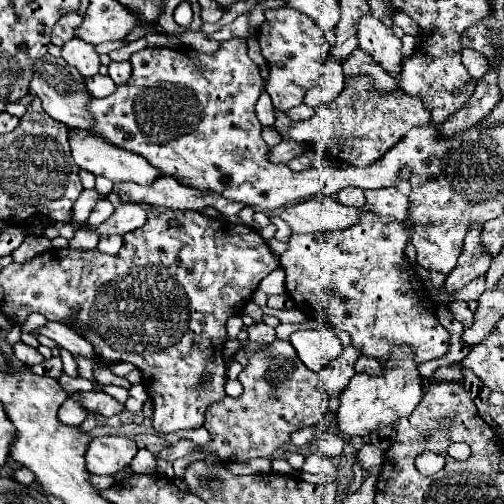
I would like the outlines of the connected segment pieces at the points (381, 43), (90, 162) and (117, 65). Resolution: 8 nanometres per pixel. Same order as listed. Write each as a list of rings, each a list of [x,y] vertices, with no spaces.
[[[364,16],[358,26],[358,42],[364,52],[368,52],[376,64],[380,64],[392,78],[402,72],[402,42],[394,32],[384,26],[374,16]]]
[[[70,130],[70,146],[72,146],[74,162],[80,168],[92,172],[94,176],[104,176],[112,182],[136,182],[142,186],[152,184],[160,176],[160,170],[154,168],[146,158],[134,152],[126,152],[122,148],[114,148],[112,144],[106,144],[104,140],[96,140],[96,136],[86,136],[86,132]]]
[[[110,62],[108,66],[108,76],[116,84],[124,84],[130,78],[130,62]]]

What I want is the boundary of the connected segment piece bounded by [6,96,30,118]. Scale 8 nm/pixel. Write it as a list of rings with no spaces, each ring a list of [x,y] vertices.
[[[26,96],[26,98],[18,98],[16,102],[12,102],[12,104],[6,106],[6,112],[12,114],[12,116],[18,116],[18,118],[20,118],[20,116],[26,112],[28,104],[30,104],[30,96]]]

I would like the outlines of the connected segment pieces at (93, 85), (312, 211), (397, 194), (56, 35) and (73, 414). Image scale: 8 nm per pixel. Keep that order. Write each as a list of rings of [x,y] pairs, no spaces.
[[[88,76],[84,78],[84,88],[86,88],[86,94],[92,96],[92,98],[104,98],[104,96],[110,96],[110,92],[114,90],[114,82],[108,78],[108,76]]]
[[[314,196],[292,206],[284,206],[282,220],[288,222],[292,234],[344,230],[358,220],[358,208],[346,208],[332,196]]]
[[[380,188],[380,190],[366,190],[366,204],[364,210],[392,216],[404,220],[408,216],[408,196],[404,196],[398,188]]]
[[[76,12],[62,16],[52,28],[52,44],[62,46],[66,40],[74,38],[74,28],[78,28],[78,22],[82,22],[82,16],[78,16]]]
[[[72,394],[58,410],[58,420],[66,426],[78,426],[86,420],[86,412],[82,412],[82,406],[78,404],[78,396]]]

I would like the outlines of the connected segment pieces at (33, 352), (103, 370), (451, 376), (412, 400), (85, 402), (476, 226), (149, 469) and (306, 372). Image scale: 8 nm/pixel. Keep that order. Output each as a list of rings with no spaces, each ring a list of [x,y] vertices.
[[[16,342],[16,344],[12,346],[12,350],[14,350],[14,356],[16,356],[20,362],[28,364],[28,366],[32,366],[32,364],[40,364],[40,362],[44,360],[36,348],[26,346],[24,342]]]
[[[99,365],[98,367],[95,367],[94,377],[98,381],[98,383],[102,385],[117,385],[117,386],[123,386],[127,389],[131,387],[131,384],[129,383],[126,378],[121,378],[115,376],[109,367],[107,365]]]
[[[440,366],[430,378],[426,378],[426,382],[424,382],[424,394],[426,394],[426,390],[428,390],[428,384],[432,384],[432,382],[444,382],[444,380],[454,380],[454,382],[462,382],[464,380],[464,374],[462,374],[462,368],[458,368],[458,366]]]
[[[394,348],[394,356],[384,362],[382,376],[356,374],[346,392],[340,396],[340,406],[336,410],[338,432],[342,436],[364,436],[366,430],[380,430],[396,424],[400,418],[408,416],[422,400],[422,378],[418,376],[418,366],[414,364],[412,348]]]
[[[80,390],[78,396],[80,396],[80,404],[84,406],[84,410],[88,410],[92,414],[98,414],[98,416],[104,416],[104,418],[110,418],[124,408],[120,402],[116,402],[112,396],[104,394],[100,390],[98,392],[94,392],[94,390],[82,392]]]
[[[482,222],[470,224],[468,234],[464,236],[464,246],[462,246],[462,254],[458,258],[458,264],[444,282],[448,292],[454,292],[456,288],[462,288],[468,282],[472,282],[474,278],[484,276],[488,272],[492,256],[484,250],[480,232],[482,232]]]
[[[140,450],[140,452],[134,456],[130,468],[132,468],[136,474],[156,474],[156,458],[154,458],[154,454],[148,452],[148,450]]]
[[[274,340],[272,344],[268,344],[262,350],[256,350],[250,360],[248,366],[242,370],[242,374],[238,376],[238,380],[244,386],[244,394],[238,398],[226,396],[224,400],[212,402],[206,408],[206,422],[204,428],[212,434],[212,442],[206,446],[198,446],[192,440],[178,440],[170,446],[166,446],[164,450],[160,450],[156,454],[156,458],[166,460],[166,462],[174,462],[182,456],[186,456],[192,450],[206,450],[212,452],[216,456],[220,456],[224,462],[246,462],[250,458],[268,458],[272,456],[280,446],[290,442],[290,434],[304,428],[304,426],[314,426],[328,410],[328,396],[326,392],[322,392],[322,380],[318,380],[318,372],[310,372],[310,368],[306,368],[302,364],[302,360],[298,360],[298,354],[294,352],[292,344],[288,340]]]

